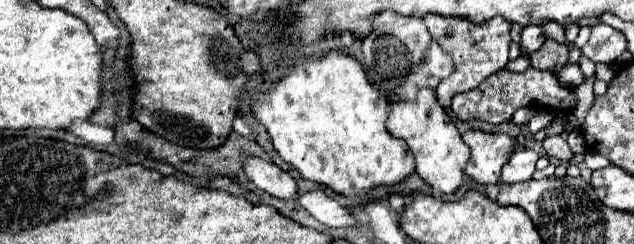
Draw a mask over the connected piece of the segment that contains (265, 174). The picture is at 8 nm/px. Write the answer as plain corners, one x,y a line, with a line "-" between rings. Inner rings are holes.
248,157
244,161
244,171
254,185
264,189
266,193
278,197
278,199
298,199
298,185
296,181
282,171
278,165
262,161
258,157

